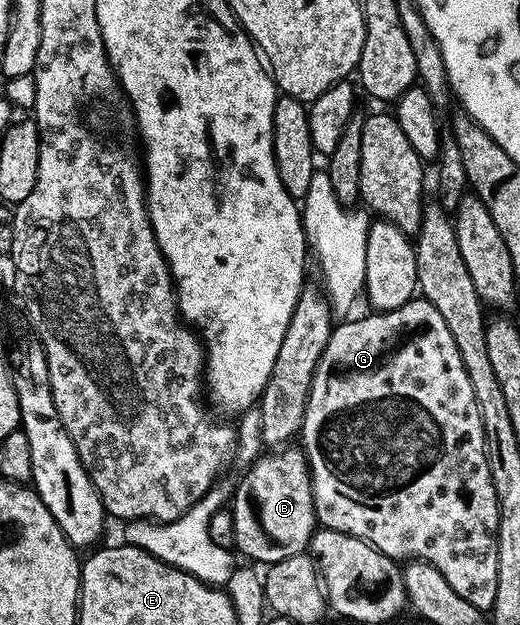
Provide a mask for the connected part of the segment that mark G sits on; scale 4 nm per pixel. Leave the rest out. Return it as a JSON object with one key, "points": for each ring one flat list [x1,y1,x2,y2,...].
{"points":[[424,298,411,299,390,312,374,311,369,315,373,316,365,316,362,320,349,318,334,327,327,342,327,350,323,350,323,358,319,358,319,366,311,382,307,410,299,433,299,444,309,462,309,477,313,479,313,501,317,511,317,523,321,528,358,536,392,560,398,562,423,560,435,566,435,570,439,570,439,574,447,578,451,590,455,590,459,598,467,598,467,602,471,602,471,606,476,608,492,609,497,577,499,506,495,498,495,486,491,482,491,470,487,466,485,457,483,422,479,418,475,390,471,390,471,378,467,378,467,370,463,370,463,358,459,358,459,346,455,346,455,338,451,338,451,330,447,330,439,310,435,310,435,306,431,306,431,302,427,302]]}

